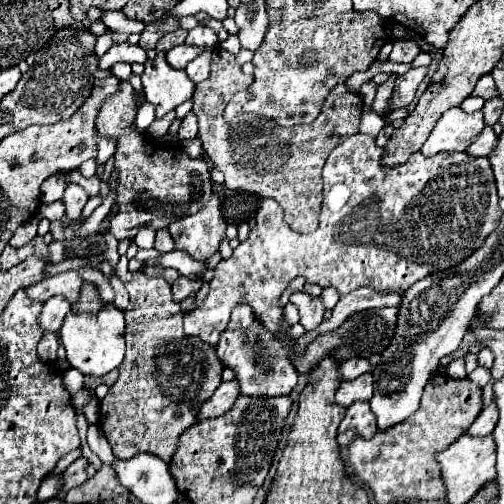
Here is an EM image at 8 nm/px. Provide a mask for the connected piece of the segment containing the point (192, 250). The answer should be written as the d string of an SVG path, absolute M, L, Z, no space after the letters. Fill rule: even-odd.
M212 195L210 203L192 217L174 221L168 231L176 241L176 249L186 251L192 259L204 259L218 251L220 239L226 235L226 221L220 211L220 201Z

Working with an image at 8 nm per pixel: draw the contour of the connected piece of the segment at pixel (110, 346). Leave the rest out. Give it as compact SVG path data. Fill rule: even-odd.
M104 305L104 309L98 313L70 311L60 329L60 339L74 369L88 377L102 377L116 369L124 359L124 311L116 309L114 305Z

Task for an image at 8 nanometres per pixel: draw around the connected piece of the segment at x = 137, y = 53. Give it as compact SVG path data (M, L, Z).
M120 43L112 45L110 51L100 59L100 69L110 69L118 61L126 63L146 63L146 51L140 45L130 45L130 43Z

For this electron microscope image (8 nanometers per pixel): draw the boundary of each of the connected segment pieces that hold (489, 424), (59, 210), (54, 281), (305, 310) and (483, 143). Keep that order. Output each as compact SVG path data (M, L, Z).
M492 381L482 389L482 393L484 393L484 409L478 415L478 419L472 423L472 427L468 429L468 435L472 435L472 437L490 435L498 421L498 409L496 409L496 401L492 397Z
M56 201L56 203L52 203L52 205L42 205L42 207L38 209L38 217L40 217L40 219L50 219L50 221L62 219L64 213L66 213L66 209L64 209L64 203L62 203L62 201Z
M68 271L68 273L60 273L60 275L54 275L54 277L48 277L48 279L40 281L38 285L28 287L26 293L28 293L28 297L38 299L42 303L48 301L54 295L64 295L70 303L76 303L84 283L86 281L76 271Z
M294 293L290 301L300 309L300 323L306 331L316 329L324 319L324 305L320 297L310 297L306 293Z
M486 127L484 131L482 131L482 135L478 135L478 139L466 149L472 157L486 157L494 147L496 147L496 141L498 141L498 137L496 137L496 133L492 131L492 127Z

